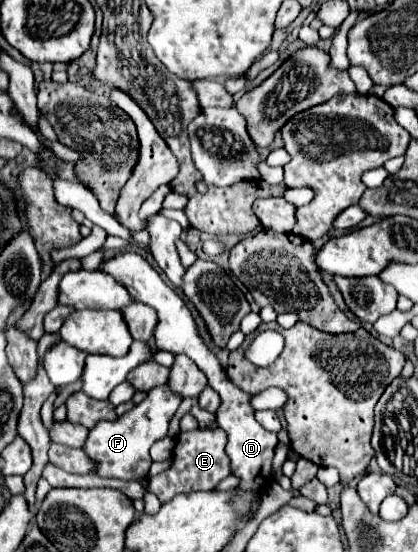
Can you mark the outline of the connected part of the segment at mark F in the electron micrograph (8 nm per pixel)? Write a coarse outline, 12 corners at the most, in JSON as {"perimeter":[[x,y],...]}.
{"perimeter":[[169,385],[115,421],[83,451],[95,475],[147,479],[155,441],[181,403]]}

